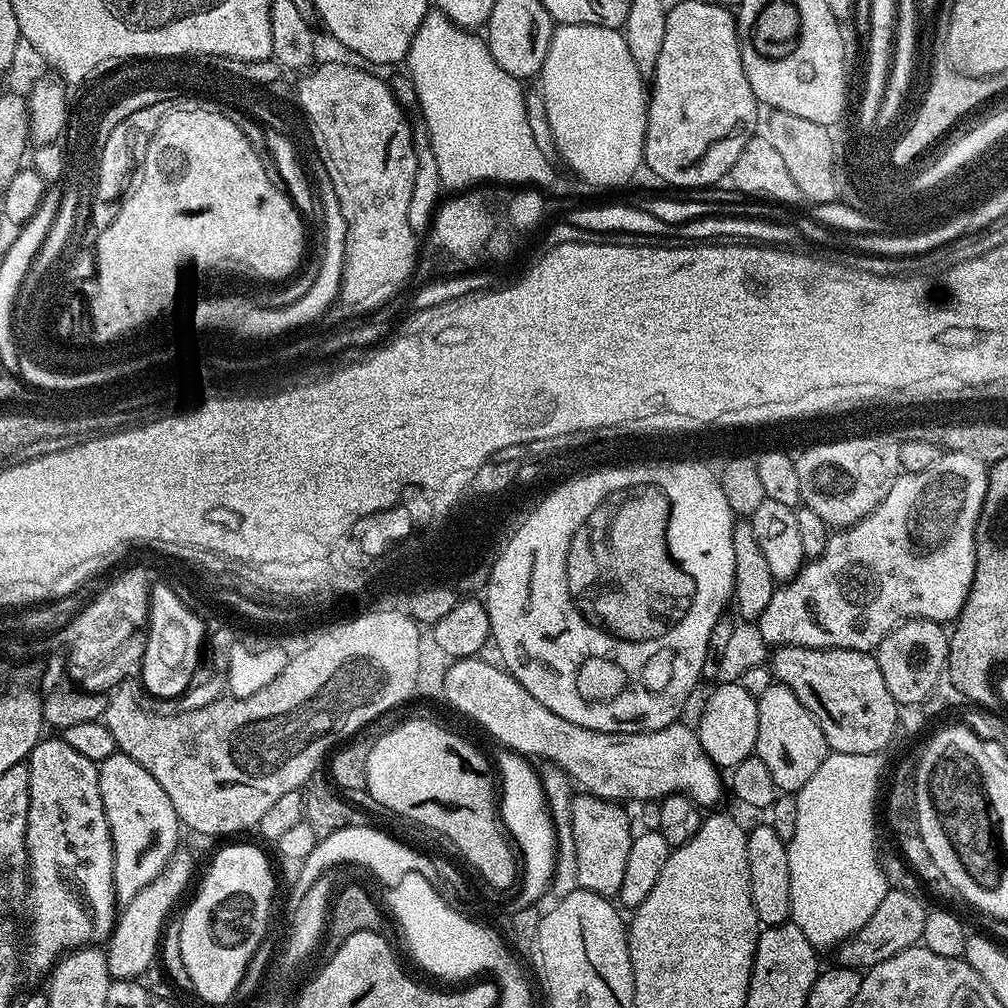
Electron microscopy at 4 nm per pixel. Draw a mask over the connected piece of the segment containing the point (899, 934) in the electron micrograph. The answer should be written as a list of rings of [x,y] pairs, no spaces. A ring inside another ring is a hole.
[[[897,888],[888,891],[882,898],[878,910],[870,914],[870,922],[862,926],[862,930],[855,932],[848,940],[835,949],[835,963],[845,968],[867,970],[878,962],[886,962],[886,958],[894,958],[907,948],[915,948],[921,943],[926,918],[929,909],[919,900],[919,895],[903,892]]]

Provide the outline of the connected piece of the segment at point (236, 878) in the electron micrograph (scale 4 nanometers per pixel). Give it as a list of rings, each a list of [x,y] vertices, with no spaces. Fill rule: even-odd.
[[[228,844],[213,858],[196,897],[189,902],[184,916],[179,917],[182,962],[186,966],[186,974],[190,974],[191,991],[197,992],[206,1003],[224,1004],[237,995],[235,985],[241,968],[251,962],[260,946],[265,943],[268,915],[272,912],[272,891],[276,884],[278,885],[278,880],[273,865],[272,868],[268,865],[267,854],[252,844]]]

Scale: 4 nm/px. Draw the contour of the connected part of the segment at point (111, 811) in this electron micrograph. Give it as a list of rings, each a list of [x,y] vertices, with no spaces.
[[[118,750],[110,758],[99,761],[98,767],[100,769],[98,786],[102,790],[102,806],[106,810],[114,846],[116,899],[120,902],[127,902],[134,898],[134,894],[138,894],[138,890],[150,886],[150,882],[154,882],[154,878],[158,878],[160,871],[176,855],[178,851],[176,842],[180,838],[180,832],[182,833],[182,825],[174,806],[170,806],[170,798],[166,798],[166,790],[162,790],[162,786],[158,786],[158,782],[154,782],[152,775],[146,770],[142,770],[142,766],[138,766],[138,762],[134,762],[134,758],[124,755]]]

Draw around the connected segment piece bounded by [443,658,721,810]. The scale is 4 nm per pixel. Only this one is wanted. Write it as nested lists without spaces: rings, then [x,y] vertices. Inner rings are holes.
[[[484,658],[452,660],[445,676],[443,699],[449,700],[464,716],[469,716],[476,724],[481,724],[500,746],[520,753],[525,758],[535,758],[540,762],[557,764],[568,774],[569,780],[580,784],[585,793],[601,796],[603,800],[625,802],[624,800],[661,801],[666,796],[689,796],[701,809],[708,810],[720,800],[720,776],[715,764],[702,750],[700,737],[692,732],[683,722],[666,726],[653,732],[599,732],[582,726],[574,726],[574,722],[566,722],[566,718],[558,718],[534,694],[530,694],[499,663],[487,664]]]

